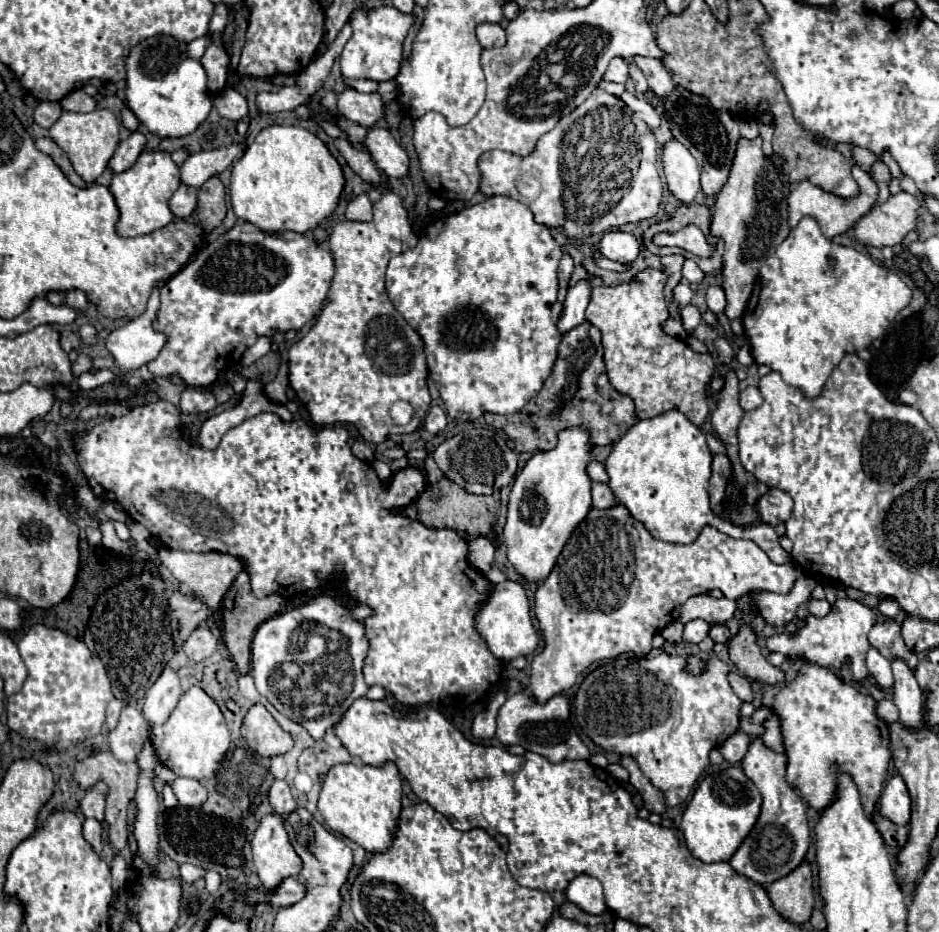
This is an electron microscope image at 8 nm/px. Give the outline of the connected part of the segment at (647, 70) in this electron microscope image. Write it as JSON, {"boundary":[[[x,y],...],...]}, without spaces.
{"boundary":[[[633,56],[633,62],[645,74],[645,78],[649,82],[649,90],[655,92],[657,96],[667,96],[675,88],[673,80],[671,80],[671,74],[665,70],[665,66],[661,64],[661,60]]]}

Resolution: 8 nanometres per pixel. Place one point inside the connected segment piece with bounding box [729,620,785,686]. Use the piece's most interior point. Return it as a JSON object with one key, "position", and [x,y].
{"position":[744,651]}

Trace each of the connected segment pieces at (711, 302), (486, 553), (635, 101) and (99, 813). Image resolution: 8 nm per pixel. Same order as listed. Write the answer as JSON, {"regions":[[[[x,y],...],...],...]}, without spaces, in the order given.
{"regions":[[[[719,286],[707,288],[707,306],[709,306],[711,312],[721,314],[725,310],[725,304],[727,304],[727,300],[725,300],[725,294]]],[[[475,538],[469,542],[469,562],[481,572],[489,572],[495,564],[495,548],[487,538]]],[[[625,90],[621,94],[621,100],[631,108],[631,112],[635,112],[637,118],[641,118],[643,122],[647,122],[649,128],[657,128],[661,124],[661,116],[655,112],[655,108],[651,104],[647,104],[645,100],[639,100],[633,92]]],[[[97,782],[87,790],[87,796],[81,800],[81,810],[85,818],[99,818],[103,820],[103,810],[105,810],[105,796],[107,796],[107,786],[105,782]]]]}

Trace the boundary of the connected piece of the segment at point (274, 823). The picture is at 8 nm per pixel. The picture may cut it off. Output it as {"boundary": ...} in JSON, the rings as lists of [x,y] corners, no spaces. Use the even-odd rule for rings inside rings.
{"boundary":[[[267,814],[261,818],[251,840],[251,848],[253,866],[257,868],[261,886],[267,892],[273,892],[285,878],[301,872],[301,858],[295,854],[285,832],[283,818],[277,814]]]}

